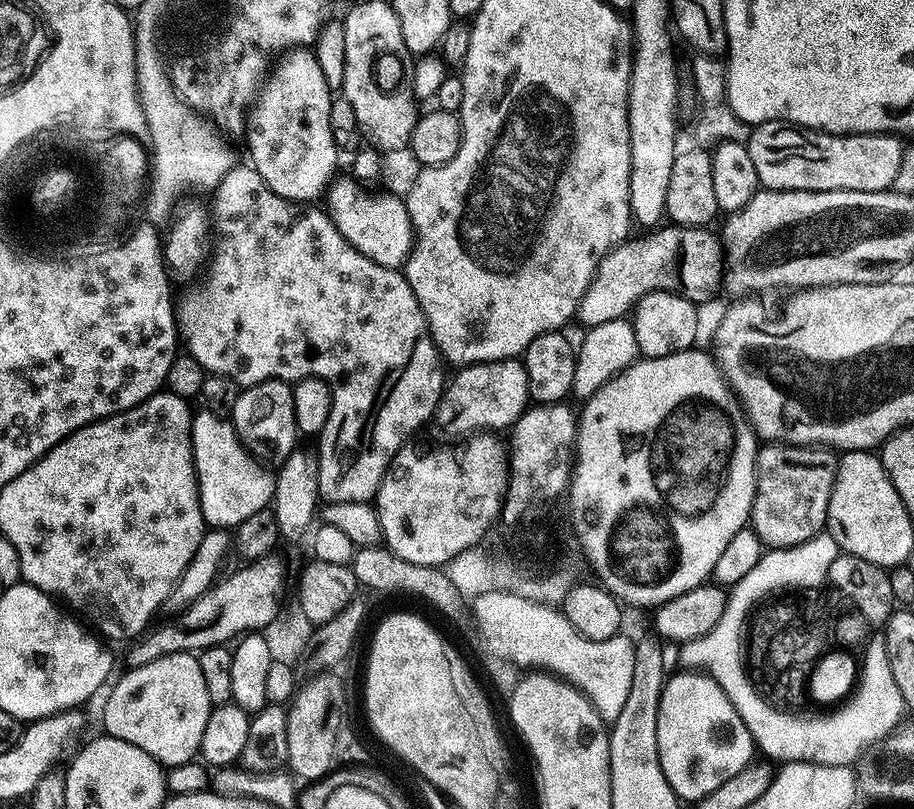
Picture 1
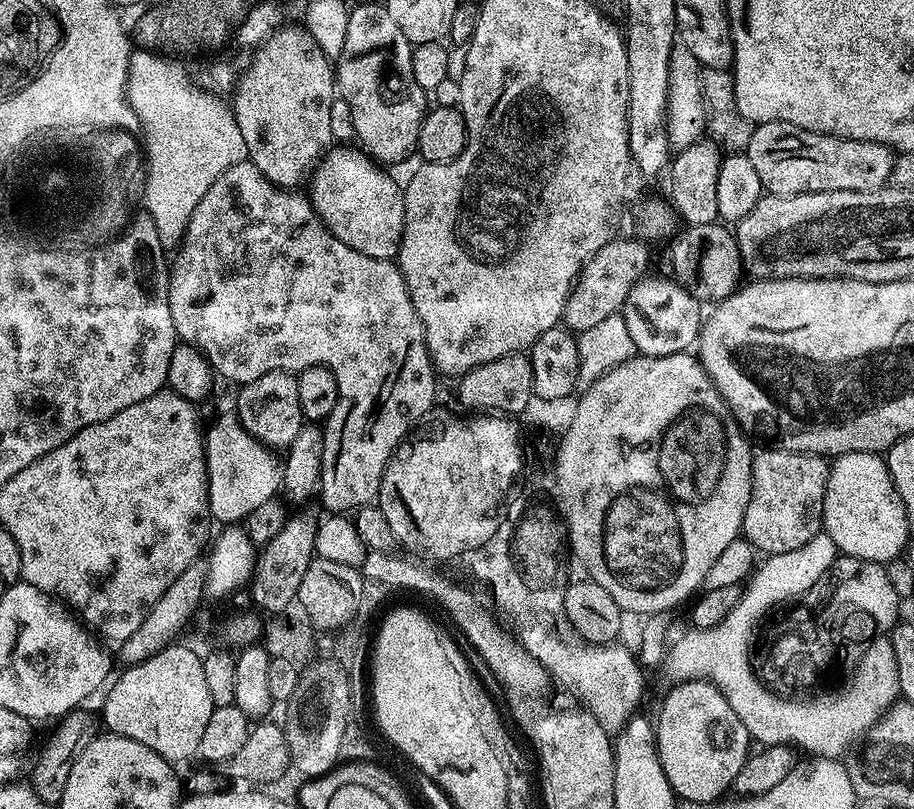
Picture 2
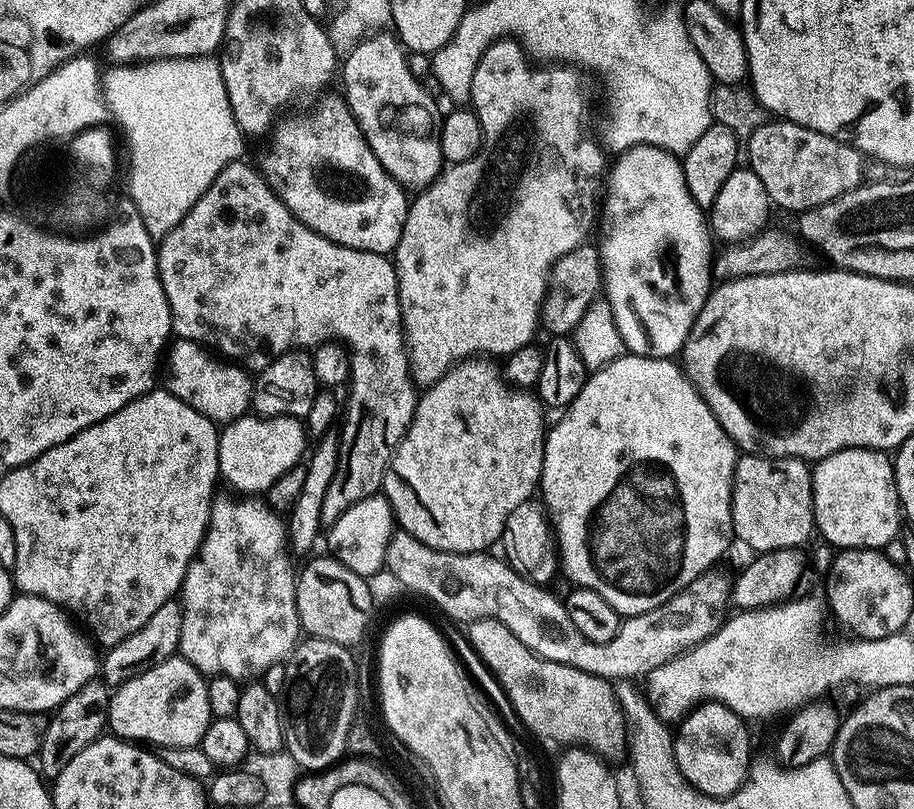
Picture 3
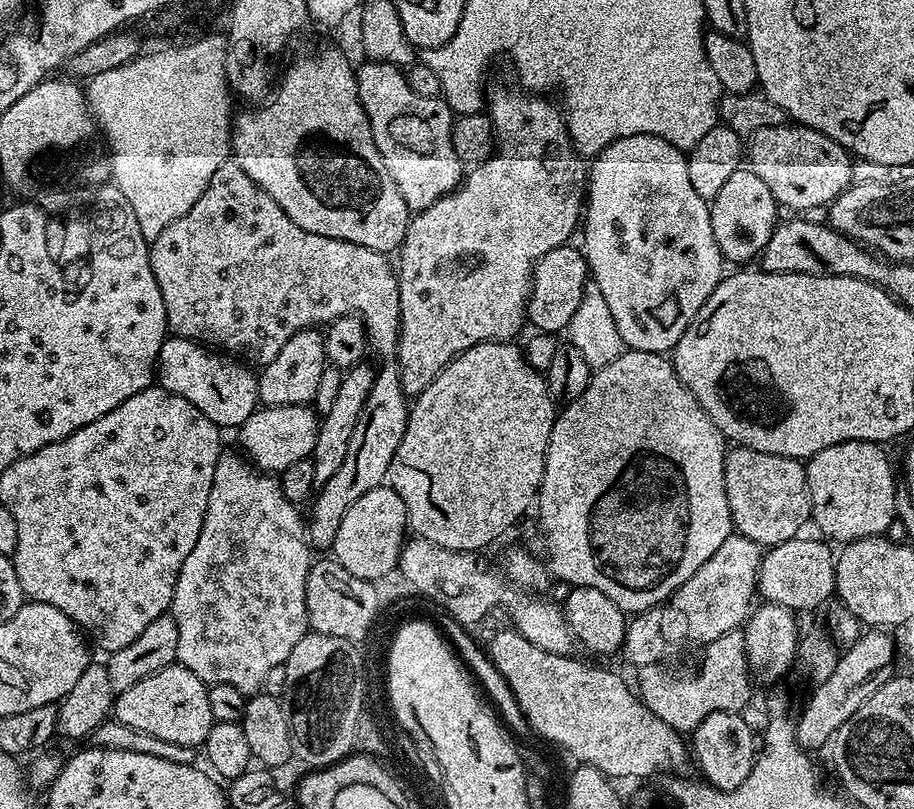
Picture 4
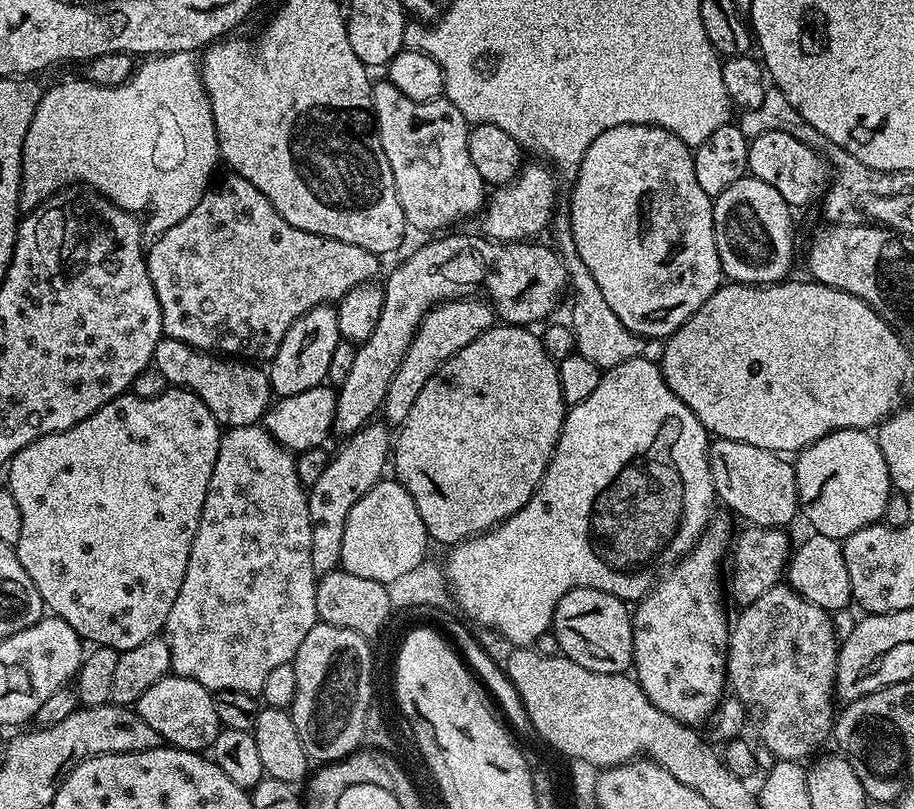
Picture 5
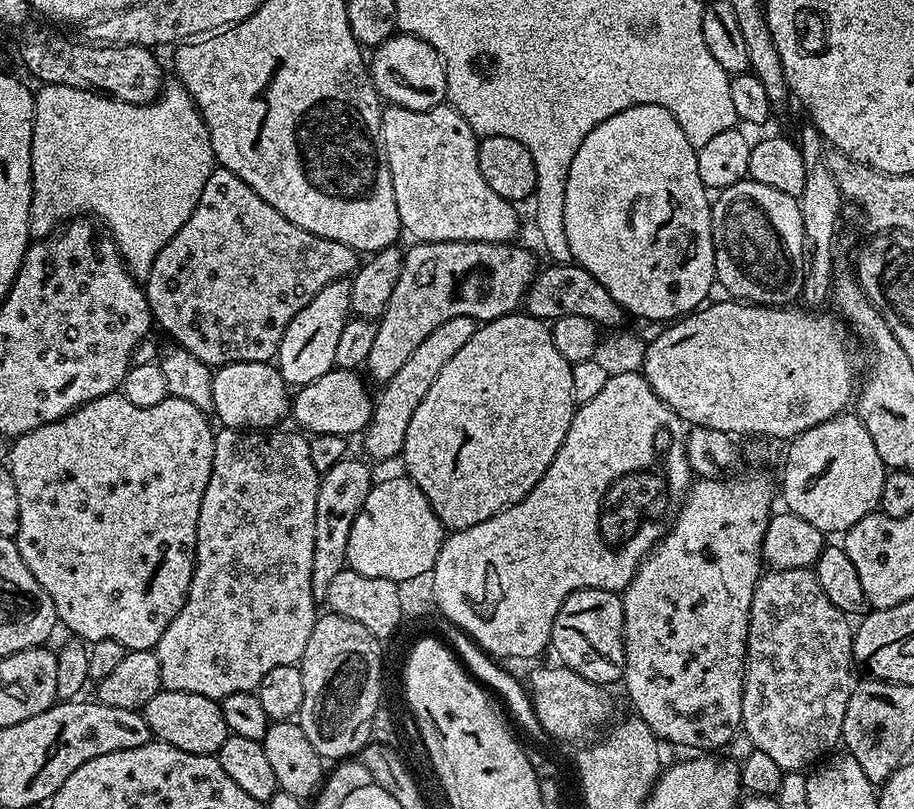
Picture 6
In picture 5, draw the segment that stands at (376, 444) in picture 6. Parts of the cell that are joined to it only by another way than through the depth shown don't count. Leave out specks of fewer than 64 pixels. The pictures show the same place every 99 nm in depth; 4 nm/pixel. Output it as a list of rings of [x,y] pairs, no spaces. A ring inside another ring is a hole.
[[[465,298],[447,300],[445,304],[437,304],[422,318],[410,346],[406,350],[406,358],[402,358],[402,366],[390,378],[390,390],[386,390],[386,398],[382,416],[389,425],[399,426],[410,414],[410,406],[414,406],[418,394],[422,394],[422,386],[430,382],[430,378],[444,365],[462,346],[470,346],[474,338],[478,338],[488,328],[497,323],[498,317],[489,301],[484,298]]]

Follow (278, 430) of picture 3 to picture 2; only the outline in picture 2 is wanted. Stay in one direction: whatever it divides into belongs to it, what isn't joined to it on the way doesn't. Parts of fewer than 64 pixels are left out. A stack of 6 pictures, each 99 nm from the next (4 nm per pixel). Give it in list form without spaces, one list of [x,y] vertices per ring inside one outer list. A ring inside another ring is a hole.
[[[235,415],[220,416],[212,424],[212,429],[209,427],[206,432],[206,455],[208,457],[208,510],[213,521],[224,520],[220,522],[240,522],[243,521],[249,514],[250,510],[255,510],[260,503],[266,502],[266,498],[277,495],[282,488],[282,460],[278,455],[275,456],[273,449],[263,443],[263,441],[256,439],[245,430],[240,424],[239,419]]]

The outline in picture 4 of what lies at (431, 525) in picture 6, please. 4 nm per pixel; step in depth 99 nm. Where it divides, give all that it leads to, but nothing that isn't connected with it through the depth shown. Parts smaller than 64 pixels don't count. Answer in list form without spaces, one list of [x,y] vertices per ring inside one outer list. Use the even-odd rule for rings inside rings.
[[[381,486],[374,490],[366,490],[350,510],[346,510],[346,518],[342,518],[342,526],[338,526],[338,538],[334,538],[330,552],[336,563],[342,565],[354,578],[376,581],[384,574],[398,568],[400,552],[404,548],[406,537],[409,535],[408,515],[406,514],[406,502],[398,498],[398,494],[391,486]]]

